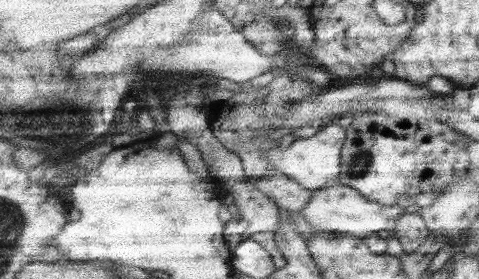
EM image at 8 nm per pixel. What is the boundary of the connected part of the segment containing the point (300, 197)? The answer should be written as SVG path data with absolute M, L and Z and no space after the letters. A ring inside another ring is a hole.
M277 174L263 180L253 180L253 186L267 194L271 200L275 200L281 208L287 208L291 212L303 214L303 208L311 202L313 192L307 192L299 182L287 178L285 174Z

